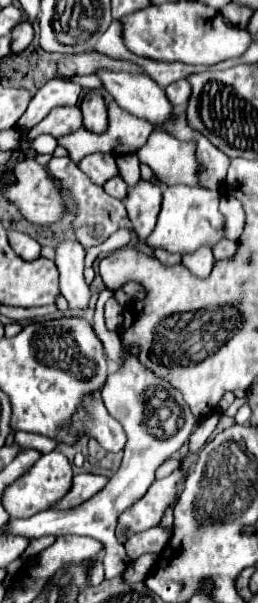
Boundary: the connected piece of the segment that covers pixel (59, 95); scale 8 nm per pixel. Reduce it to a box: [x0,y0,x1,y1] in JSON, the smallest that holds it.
[17,77,81,131]

